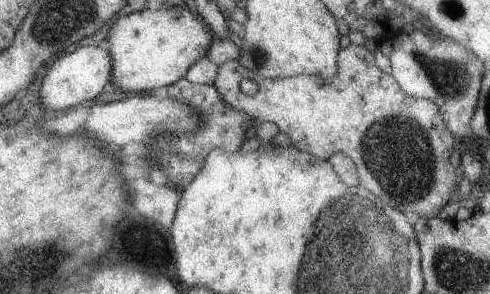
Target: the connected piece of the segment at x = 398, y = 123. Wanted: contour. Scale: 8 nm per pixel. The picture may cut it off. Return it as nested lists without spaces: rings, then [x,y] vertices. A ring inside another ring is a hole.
[[[350,44],[345,49],[340,49],[337,66],[338,71],[322,86],[301,74],[276,79],[263,78],[248,71],[236,59],[219,65],[214,84],[232,107],[250,114],[254,121],[275,123],[279,131],[289,135],[291,145],[300,151],[323,160],[328,160],[340,152],[350,157],[360,176],[360,185],[370,189],[394,209],[409,216],[435,218],[440,215],[442,207],[457,198],[459,181],[456,180],[455,168],[450,162],[454,156],[454,136],[440,115],[438,106],[429,99],[415,98],[404,93],[394,76],[380,70],[374,60],[374,54],[364,45]],[[242,79],[256,81],[258,91],[254,96],[244,94],[240,90]]]

